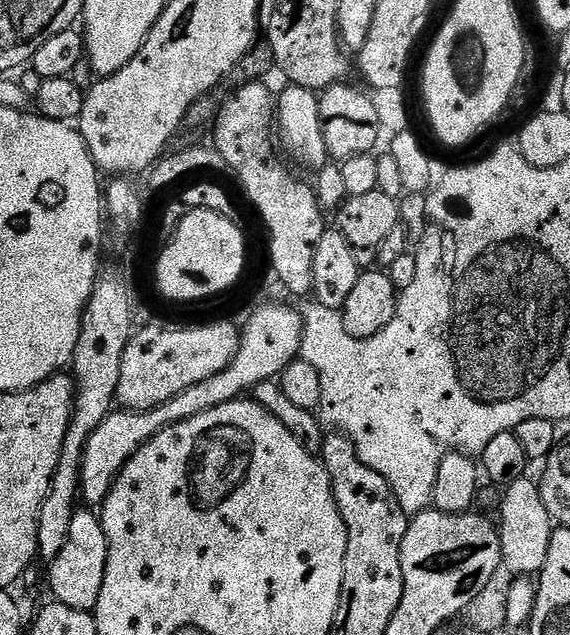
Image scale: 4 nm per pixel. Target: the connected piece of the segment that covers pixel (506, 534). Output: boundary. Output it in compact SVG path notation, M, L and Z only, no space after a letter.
M524 476L502 491L503 507L499 510L499 539L503 549L503 566L511 569L515 576L535 576L545 564L553 533L553 523L541 500L539 482Z

